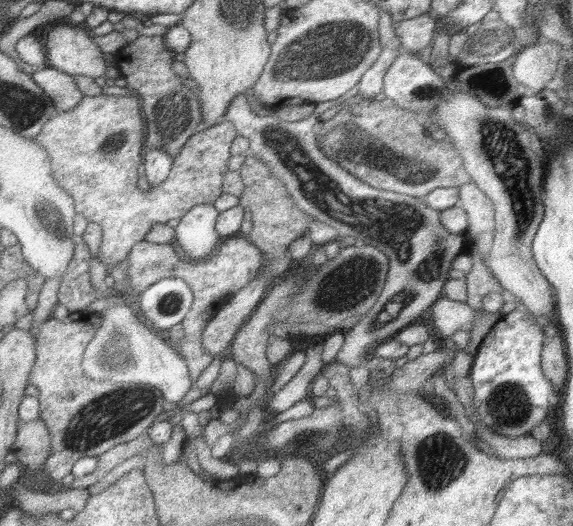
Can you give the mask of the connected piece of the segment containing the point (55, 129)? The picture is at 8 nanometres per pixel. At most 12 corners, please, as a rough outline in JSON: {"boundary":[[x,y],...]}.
{"boundary":[[83,96],[33,138],[107,276],[155,224],[223,194],[233,122],[193,134],[137,188],[133,96]]}

